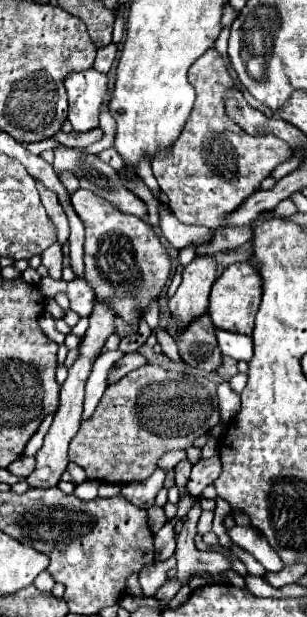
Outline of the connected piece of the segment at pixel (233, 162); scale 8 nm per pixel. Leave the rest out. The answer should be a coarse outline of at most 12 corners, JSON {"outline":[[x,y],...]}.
{"outline":[[217,51],[153,175],[181,223],[217,229],[291,149],[225,115]]}

